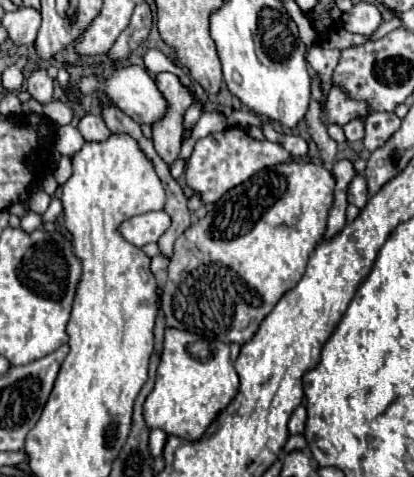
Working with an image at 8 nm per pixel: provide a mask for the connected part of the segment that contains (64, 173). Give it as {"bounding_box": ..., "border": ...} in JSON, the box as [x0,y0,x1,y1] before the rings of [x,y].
{"bounding_box":[53,156,71,184],"border":[[[61,156],[57,168],[53,170],[53,176],[57,178],[59,184],[65,184],[67,182],[67,178],[71,176],[71,160],[67,156]]]}

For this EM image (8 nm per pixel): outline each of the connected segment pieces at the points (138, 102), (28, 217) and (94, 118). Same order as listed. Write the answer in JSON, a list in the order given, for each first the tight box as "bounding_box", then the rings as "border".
[{"bounding_box":[77,66,169,126],"border":[[[121,66],[121,68],[115,68],[111,74],[105,74],[101,80],[97,80],[95,76],[85,76],[77,84],[77,92],[81,92],[81,94],[103,92],[127,116],[131,116],[135,122],[147,124],[147,126],[153,126],[153,122],[159,122],[165,116],[165,110],[169,108],[169,104],[165,102],[163,94],[157,90],[155,80],[147,74],[147,70],[143,70],[139,66],[127,66],[127,68]]]},{"bounding_box":[21,210,43,232],"border":[[[29,210],[29,214],[25,214],[25,218],[21,218],[21,228],[25,232],[33,232],[33,230],[37,230],[41,226],[43,226],[41,216],[39,214],[33,214],[33,210]]]},{"bounding_box":[77,114,111,142],"border":[[[85,114],[85,116],[81,116],[77,128],[79,128],[81,136],[85,140],[91,140],[91,142],[103,142],[111,134],[99,114]]]}]

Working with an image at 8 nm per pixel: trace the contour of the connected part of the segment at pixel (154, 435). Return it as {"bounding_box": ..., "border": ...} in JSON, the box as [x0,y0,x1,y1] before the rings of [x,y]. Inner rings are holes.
{"bounding_box":[149,430,167,458],"border":[[[151,430],[151,432],[149,432],[149,450],[151,450],[151,454],[153,454],[155,458],[163,454],[165,440],[167,440],[167,434],[165,434],[163,430]]]}

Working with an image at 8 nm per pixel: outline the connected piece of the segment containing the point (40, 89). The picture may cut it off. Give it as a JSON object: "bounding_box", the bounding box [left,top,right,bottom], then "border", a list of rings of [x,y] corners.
{"bounding_box":[27,70,53,104],"border":[[[33,70],[31,78],[27,78],[27,92],[39,102],[49,104],[53,100],[53,80],[47,76],[45,70]]]}

